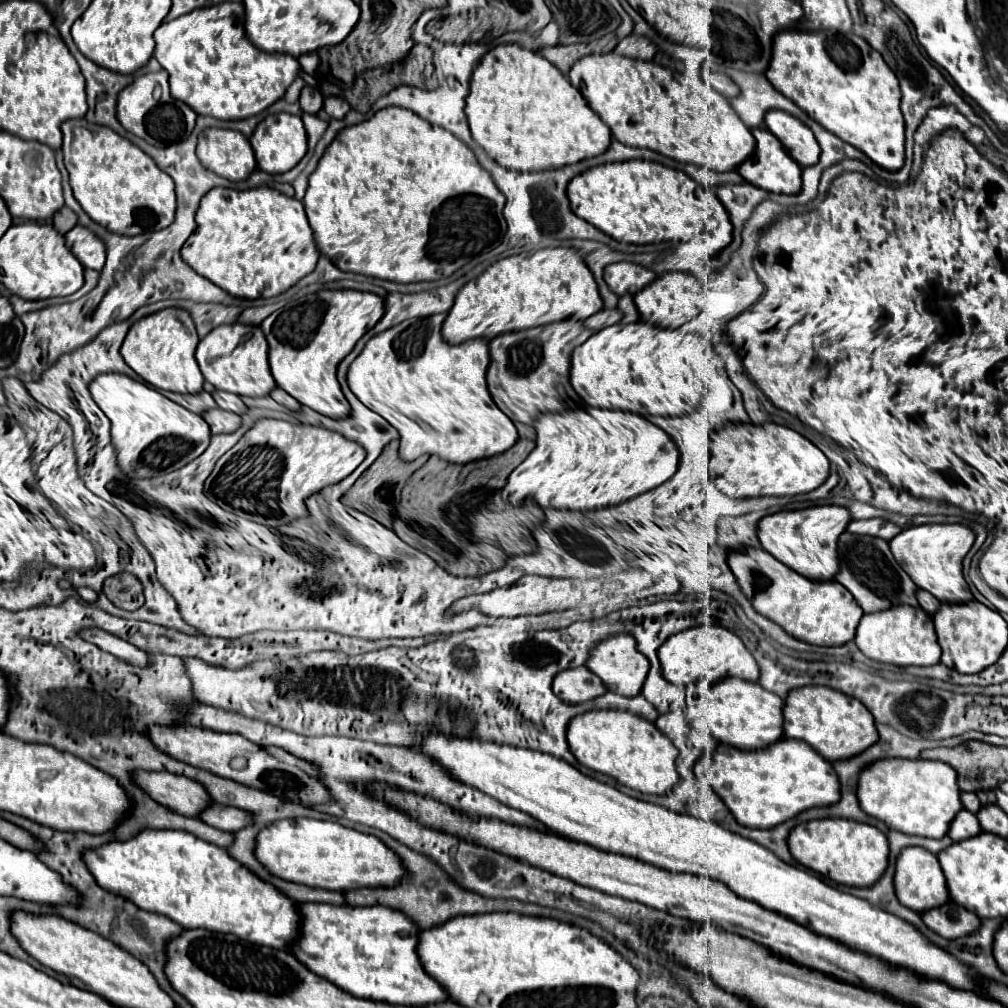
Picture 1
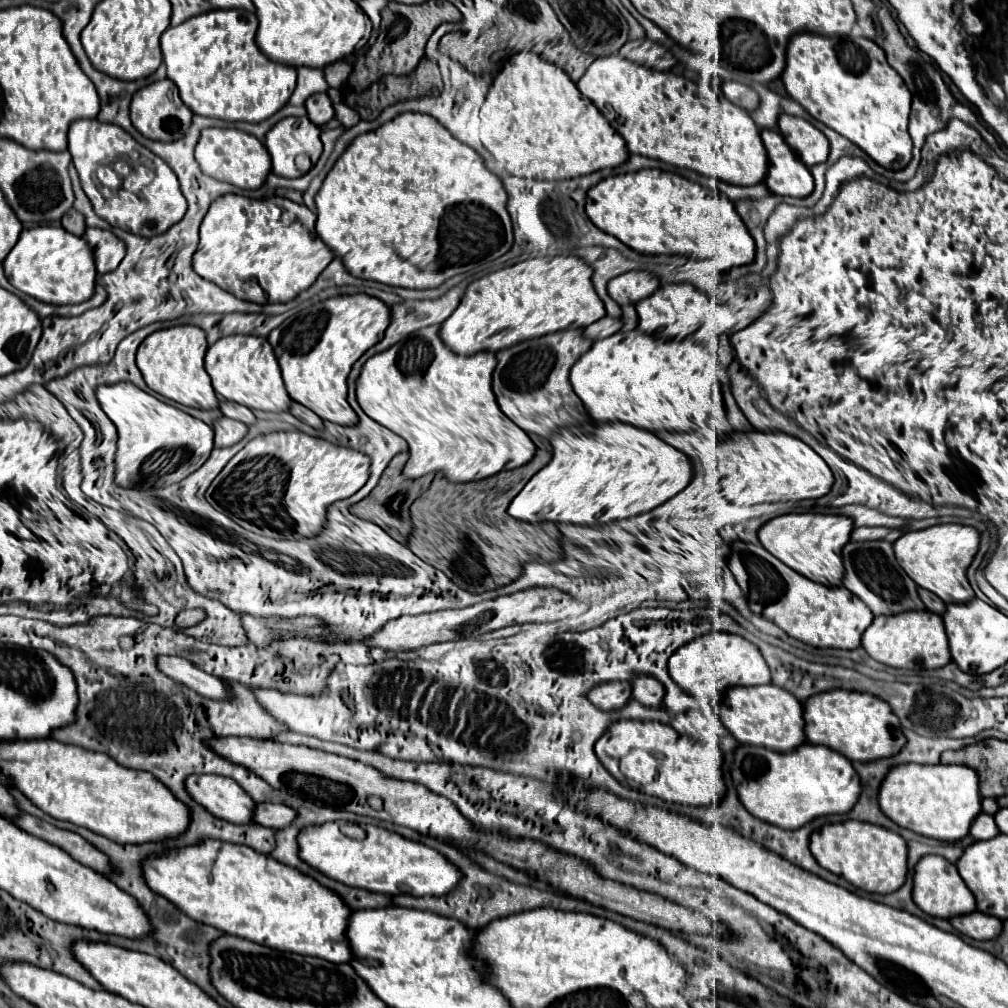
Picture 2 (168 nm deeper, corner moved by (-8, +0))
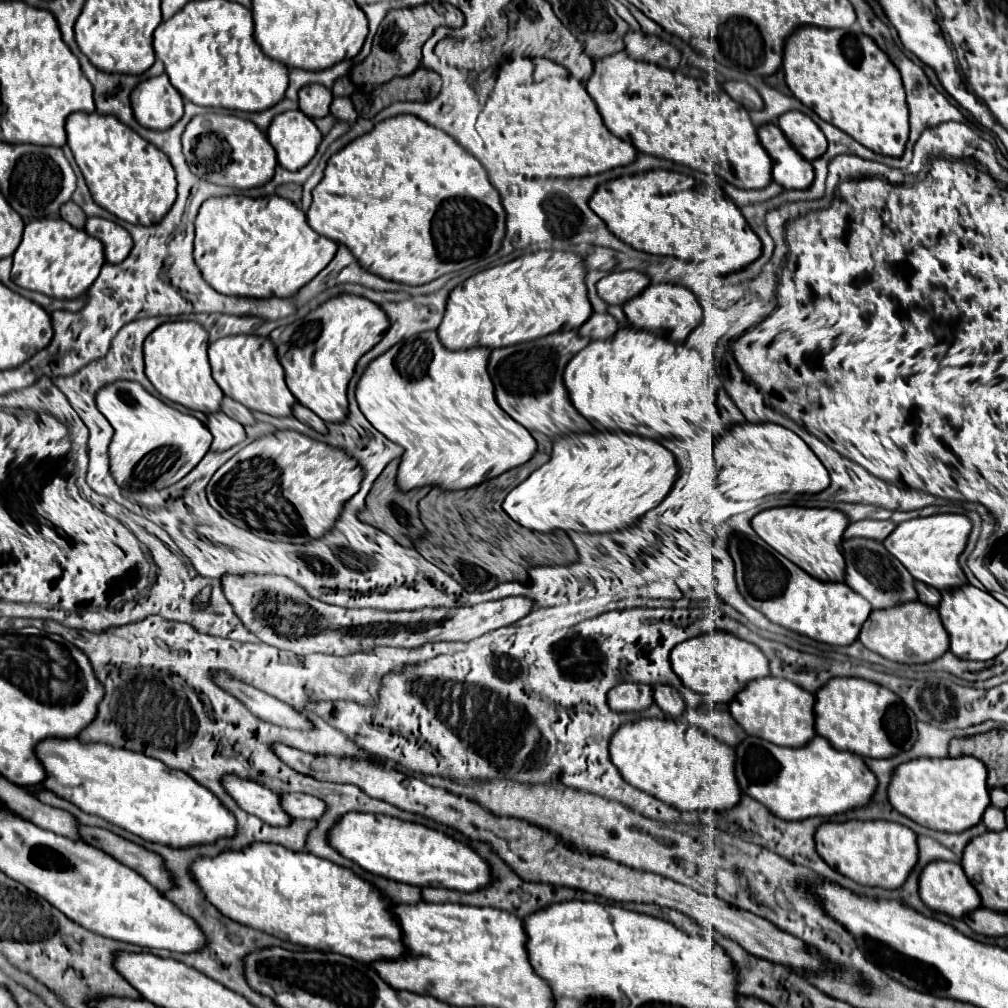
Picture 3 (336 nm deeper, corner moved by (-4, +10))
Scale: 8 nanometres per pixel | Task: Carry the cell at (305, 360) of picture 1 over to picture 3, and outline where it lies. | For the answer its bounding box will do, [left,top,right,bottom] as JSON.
[270,294,388,422]

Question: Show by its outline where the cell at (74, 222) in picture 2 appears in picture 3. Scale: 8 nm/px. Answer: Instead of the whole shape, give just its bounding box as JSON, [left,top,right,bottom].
[60,202,86,228]

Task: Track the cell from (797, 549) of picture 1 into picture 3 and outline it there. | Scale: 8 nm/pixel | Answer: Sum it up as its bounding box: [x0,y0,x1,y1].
[752,508,848,582]

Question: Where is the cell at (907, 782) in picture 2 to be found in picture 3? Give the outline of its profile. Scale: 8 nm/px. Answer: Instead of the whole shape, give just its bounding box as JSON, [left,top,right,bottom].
[888,756,990,832]

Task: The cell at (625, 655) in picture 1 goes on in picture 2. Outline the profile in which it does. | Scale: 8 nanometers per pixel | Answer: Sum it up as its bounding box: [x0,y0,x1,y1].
[630,676,664,706]

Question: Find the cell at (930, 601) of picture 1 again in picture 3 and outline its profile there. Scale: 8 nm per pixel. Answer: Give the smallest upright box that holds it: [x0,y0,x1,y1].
[916,582,940,606]

